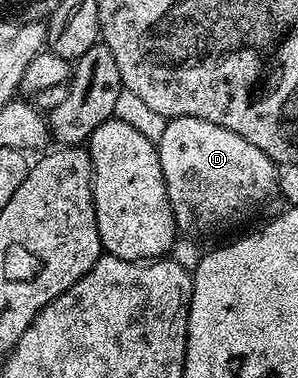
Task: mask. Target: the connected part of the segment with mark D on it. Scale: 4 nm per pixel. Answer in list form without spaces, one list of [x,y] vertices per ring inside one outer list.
[[[201,118],[171,119],[157,151],[176,226],[185,234],[212,231],[277,196],[273,160],[224,126]]]

